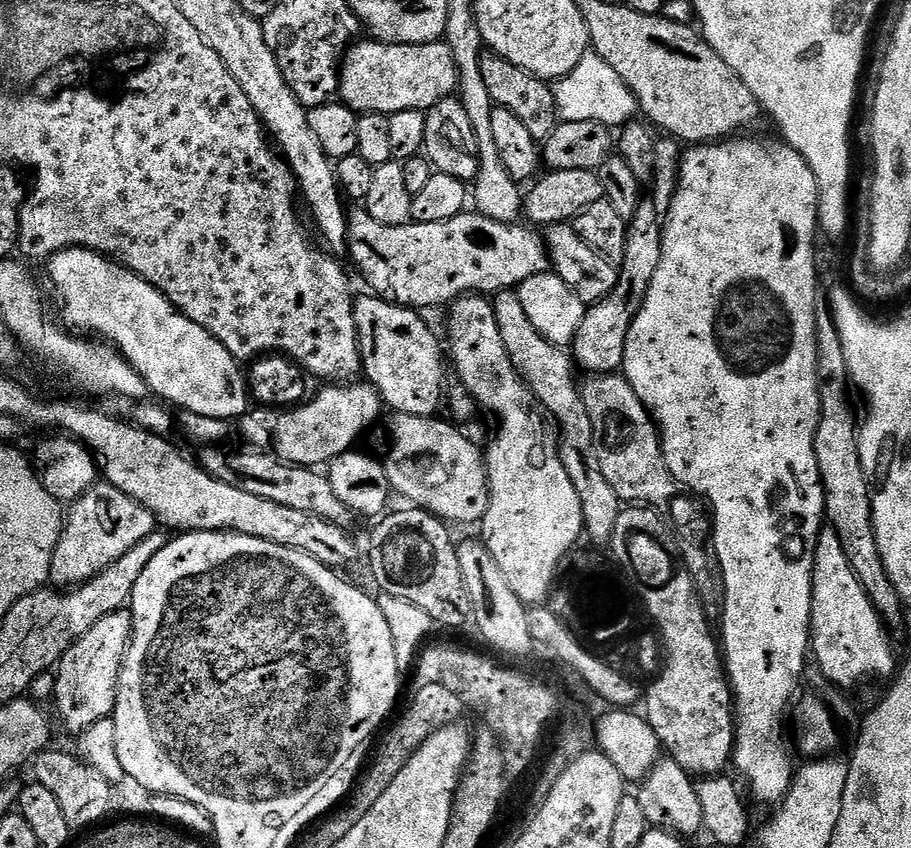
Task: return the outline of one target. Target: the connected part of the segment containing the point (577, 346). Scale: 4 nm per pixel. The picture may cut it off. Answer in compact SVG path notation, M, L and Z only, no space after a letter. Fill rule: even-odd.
M648 198L641 199L638 210L627 221L628 241L624 251L624 261L618 265L619 272L614 290L606 298L599 300L585 311L582 322L576 331L576 337L570 345L570 355L575 367L584 374L601 372L619 373L624 366L624 347L626 334L630 330L636 310L642 306L646 298L646 290L654 278L654 270L658 270L658 262L662 262L662 212Z

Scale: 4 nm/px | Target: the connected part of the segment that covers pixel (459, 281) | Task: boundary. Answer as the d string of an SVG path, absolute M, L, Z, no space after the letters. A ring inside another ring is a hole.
M356 206L348 212L347 255L352 255L358 271L364 275L371 291L391 304L403 304L405 308L425 310L439 304L451 305L453 300L469 294L495 294L505 290L516 290L526 278L549 271L548 250L541 233L520 222L503 224L465 210L450 222L406 223L391 228L382 222L374 222L363 207Z

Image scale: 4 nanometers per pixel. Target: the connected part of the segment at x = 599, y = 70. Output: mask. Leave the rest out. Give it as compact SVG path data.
M588 51L568 76L553 85L556 111L562 122L594 121L609 128L618 128L639 113L636 96L626 86L614 68L596 52Z

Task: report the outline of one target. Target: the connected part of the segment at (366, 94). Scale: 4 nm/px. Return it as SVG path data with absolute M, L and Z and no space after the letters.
M371 38L362 40L345 51L338 68L339 99L353 112L380 112L386 117L402 110L427 113L439 100L447 100L457 91L456 67L447 44L383 44Z

